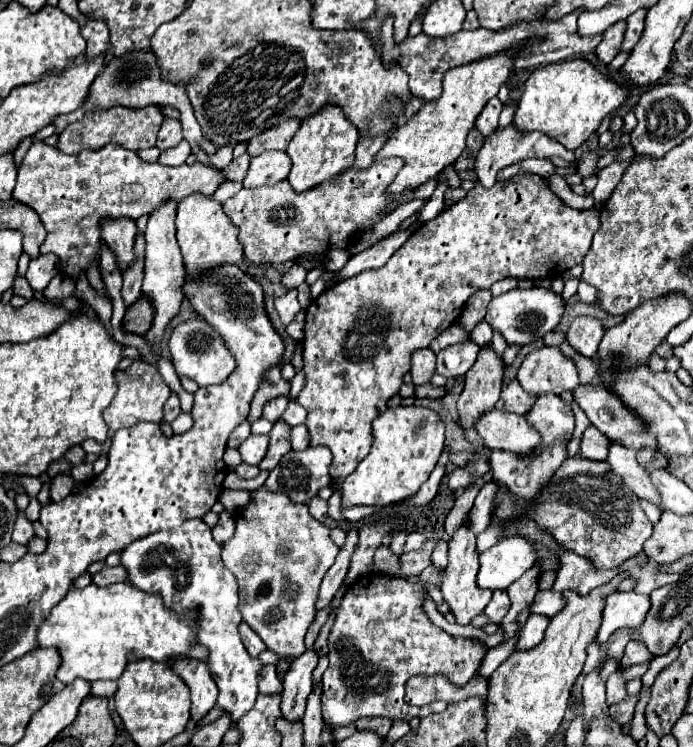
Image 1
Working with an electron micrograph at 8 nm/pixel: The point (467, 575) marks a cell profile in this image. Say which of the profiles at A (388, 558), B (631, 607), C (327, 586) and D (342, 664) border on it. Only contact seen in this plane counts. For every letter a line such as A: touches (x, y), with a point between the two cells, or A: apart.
A: apart
B: apart
C: apart
D: touches (443, 578)

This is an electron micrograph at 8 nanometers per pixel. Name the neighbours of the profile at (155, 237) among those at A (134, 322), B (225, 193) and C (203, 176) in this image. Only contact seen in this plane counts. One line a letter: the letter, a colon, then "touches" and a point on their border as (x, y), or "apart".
A: touches (154, 311)
B: apart
C: touches (163, 202)

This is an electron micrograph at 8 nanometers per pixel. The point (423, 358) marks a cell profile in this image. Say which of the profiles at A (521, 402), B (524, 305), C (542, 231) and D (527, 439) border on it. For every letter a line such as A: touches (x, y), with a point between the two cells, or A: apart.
A: apart
B: apart
C: touches (411, 355)
D: apart

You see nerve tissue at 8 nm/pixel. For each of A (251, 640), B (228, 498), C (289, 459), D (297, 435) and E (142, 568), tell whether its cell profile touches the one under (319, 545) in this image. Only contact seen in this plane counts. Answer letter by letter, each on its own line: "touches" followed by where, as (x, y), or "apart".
A: touches (255, 632)
B: touches (246, 504)
C: touches (284, 494)
D: apart
E: touches (235, 580)

